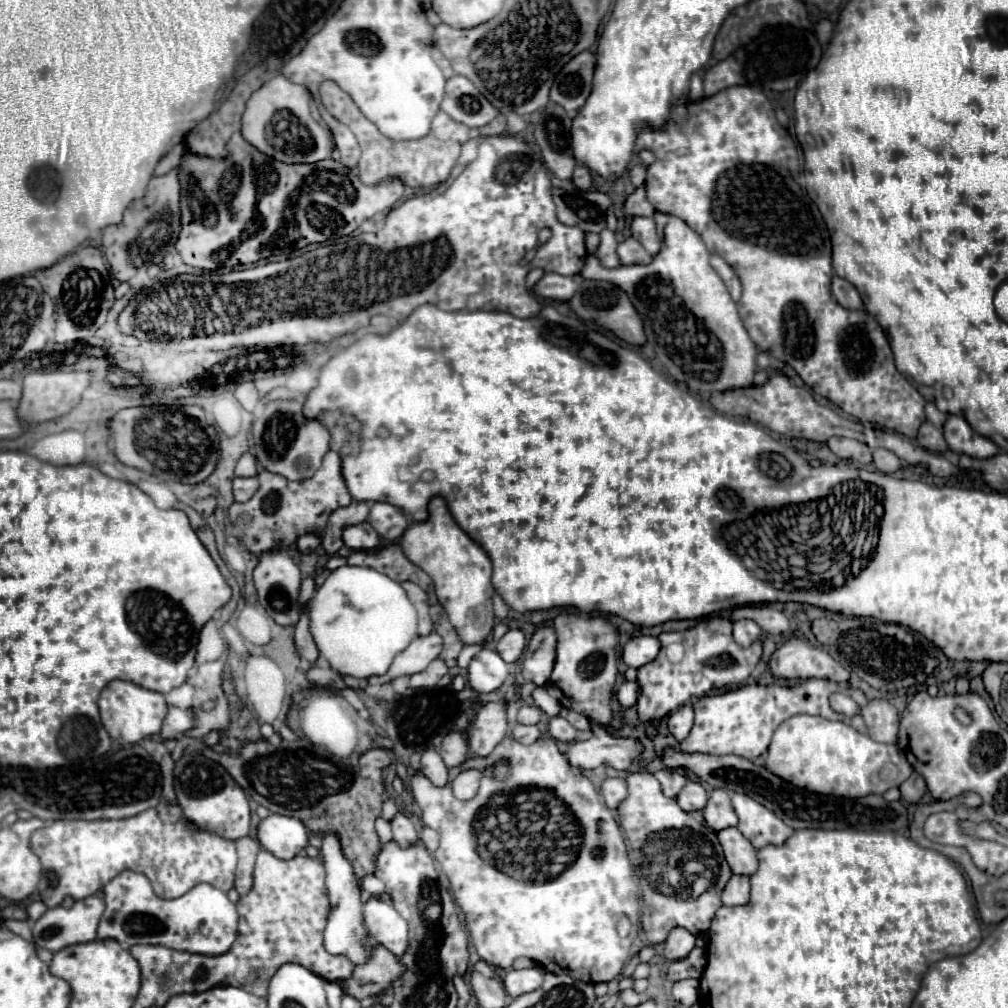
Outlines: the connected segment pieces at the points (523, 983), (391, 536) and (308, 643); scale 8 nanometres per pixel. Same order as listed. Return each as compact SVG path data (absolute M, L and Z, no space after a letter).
M509 969L503 977L503 985L507 993L515 999L519 995L531 993L543 985L543 973L539 969Z
M373 503L367 521L387 541L397 541L409 525L403 511L389 503Z
M307 611L301 613L297 625L295 625L295 647L299 651L301 657L309 659L309 661L317 661L319 657L319 651L317 651L317 645L309 633L309 617L307 617Z

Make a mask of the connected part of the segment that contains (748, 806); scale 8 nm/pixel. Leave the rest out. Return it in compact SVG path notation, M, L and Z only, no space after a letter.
M733 793L731 801L739 817L737 829L751 841L751 845L755 845L755 849L767 845L783 845L793 835L795 829L785 825L775 813L759 805L755 799L743 793Z

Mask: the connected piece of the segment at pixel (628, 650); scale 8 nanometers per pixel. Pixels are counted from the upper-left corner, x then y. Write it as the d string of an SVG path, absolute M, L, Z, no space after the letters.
M641 635L641 637L631 637L625 647L623 647L623 661L629 667L641 667L649 661L653 661L659 653L661 645L657 637L649 637L649 635Z

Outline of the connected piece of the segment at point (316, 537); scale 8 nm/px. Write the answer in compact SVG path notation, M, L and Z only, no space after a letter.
M307 533L307 535L301 535L297 539L297 549L301 553L313 553L321 543L321 535L319 533Z

